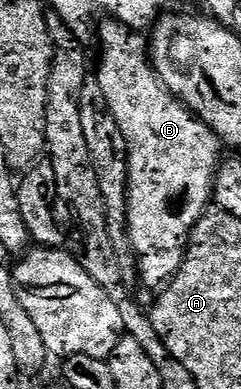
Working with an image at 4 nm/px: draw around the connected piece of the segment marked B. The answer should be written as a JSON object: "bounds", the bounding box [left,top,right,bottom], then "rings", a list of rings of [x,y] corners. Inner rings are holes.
{"bounds":[95,18,223,290],"rings":[[[105,18],[99,24],[100,46],[101,65],[95,68],[95,75],[129,148],[129,234],[137,253],[140,283],[157,290],[168,284],[181,269],[189,236],[214,199],[217,170],[223,163],[223,145],[220,138],[176,96],[172,96],[164,82],[157,77],[147,55],[144,35],[138,34],[121,20]]]}

